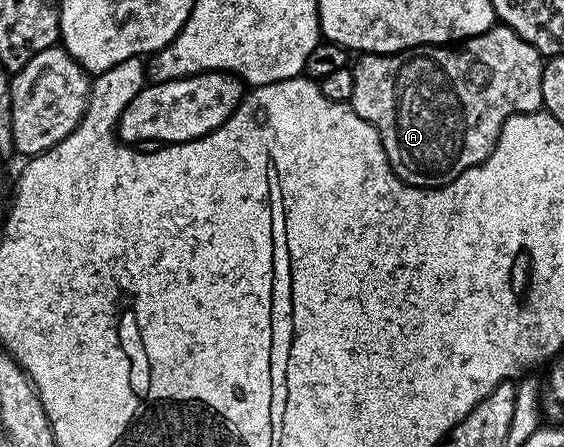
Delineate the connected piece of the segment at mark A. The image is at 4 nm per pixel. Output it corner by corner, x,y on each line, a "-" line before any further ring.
494,24
487,32
483,32
479,36
471,36
456,44
414,46
411,50
401,50
397,54
362,54
352,63
351,69
355,76
355,92
351,92
351,100
348,105
352,106
354,112
363,120
367,120
377,129
391,168
397,173
398,178
402,178
409,186
426,188
445,186
451,180
459,177
467,168
478,166
485,160
485,157
493,151
493,147
497,145
497,138
501,135
503,124
510,116
530,114
542,109
543,56
531,44
527,44
527,40
523,40
523,36
519,36
510,26
504,24

